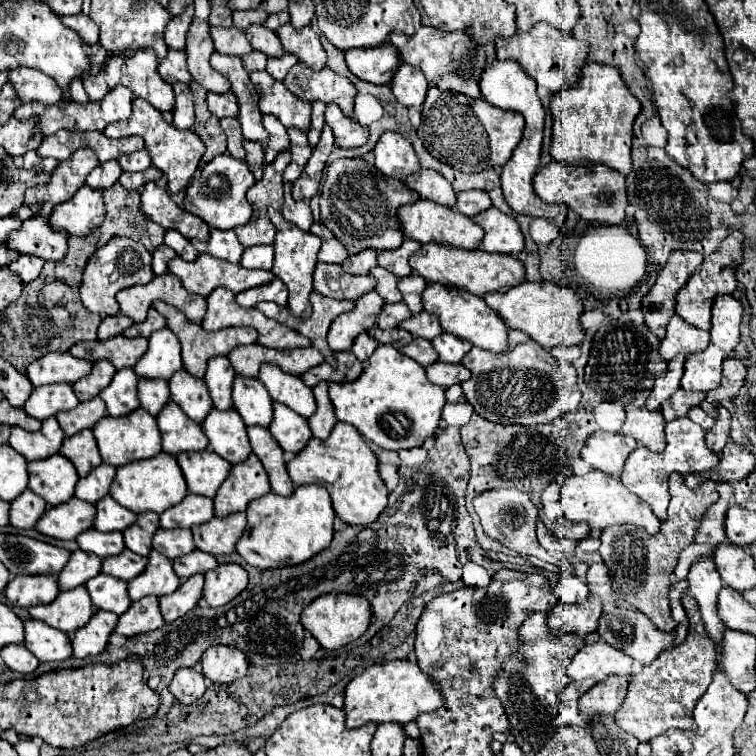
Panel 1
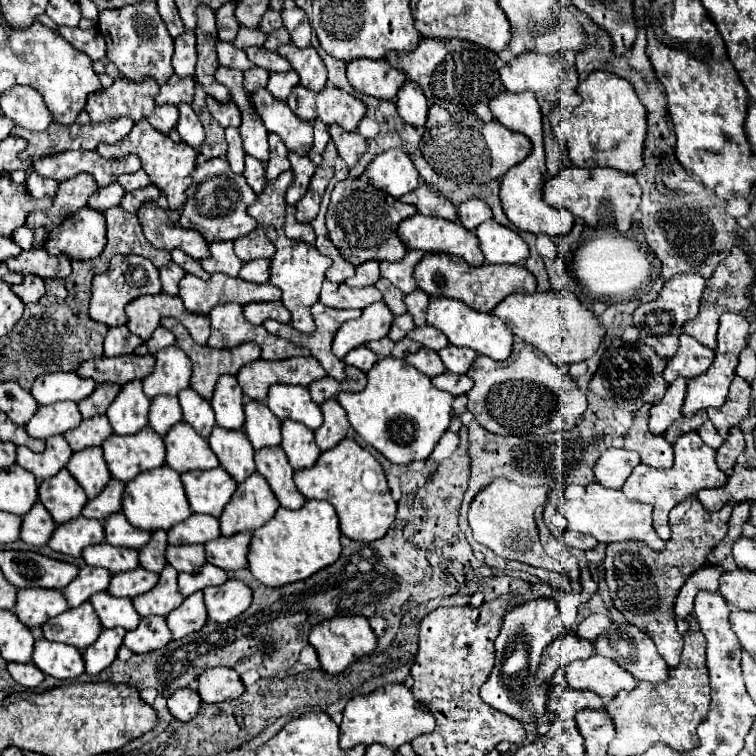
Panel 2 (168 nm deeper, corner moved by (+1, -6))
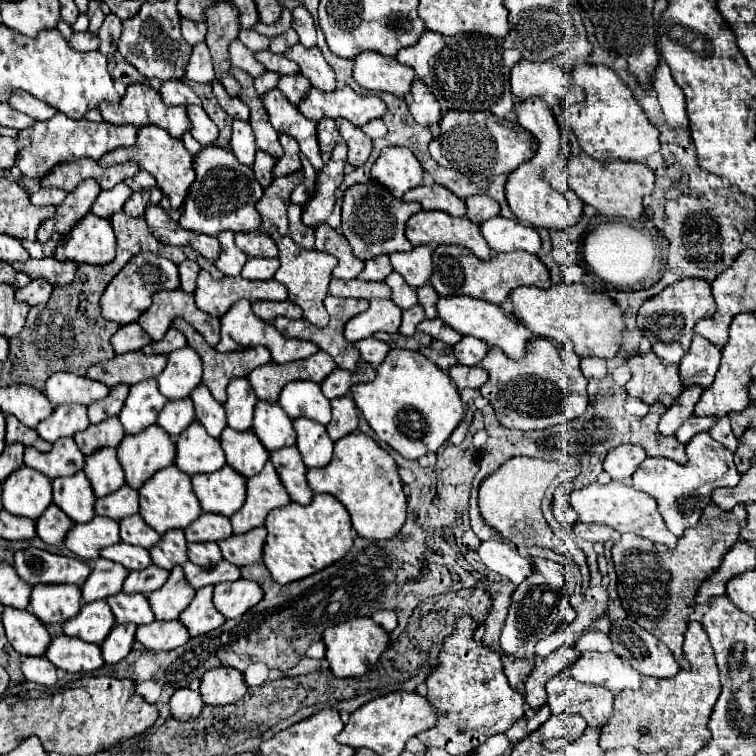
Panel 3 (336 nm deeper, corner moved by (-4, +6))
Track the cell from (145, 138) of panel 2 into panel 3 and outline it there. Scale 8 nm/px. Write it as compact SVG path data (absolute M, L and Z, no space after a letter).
M145 126L137 132L137 144L133 148L125 148L125 150L113 150L109 154L105 154L99 164L103 168L115 166L115 164L123 164L123 162L137 162L139 170L149 172L155 180L157 180L157 188L171 200L171 208L177 210L181 208L185 196L187 196L187 188L191 186L191 182L195 180L195 172L193 172L193 156L185 150L181 140L173 140L165 130L161 130L159 126Z

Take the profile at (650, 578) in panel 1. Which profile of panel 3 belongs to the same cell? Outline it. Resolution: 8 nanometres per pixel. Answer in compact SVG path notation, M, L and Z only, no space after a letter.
M709 504L709 508L703 510L697 528L687 530L673 550L633 534L619 536L619 540L613 544L613 562L619 578L617 592L623 610L627 612L629 620L647 632L653 632L653 636L667 644L681 670L691 668L683 656L683 636L691 622L691 614L695 612L695 596L701 580L715 572L717 564L721 564L721 556L725 556L729 546L739 540L743 526L745 504L737 504L737 508L731 512L721 510L717 504Z

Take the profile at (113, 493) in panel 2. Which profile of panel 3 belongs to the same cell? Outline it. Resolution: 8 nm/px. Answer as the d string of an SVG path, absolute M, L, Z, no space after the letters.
M127 484L105 498L97 498L95 502L95 514L113 520L123 520L125 516L133 516L137 512L139 512L139 494Z

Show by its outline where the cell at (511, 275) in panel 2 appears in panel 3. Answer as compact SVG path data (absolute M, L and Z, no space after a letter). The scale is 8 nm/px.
M437 246L433 252L433 278L431 284L417 288L419 304L425 308L427 318L437 318L437 300L439 296L473 296L493 304L503 304L511 290L519 286L537 286L547 290L551 286L551 276L545 264L529 252L507 252L495 254L489 262L479 260L465 246Z

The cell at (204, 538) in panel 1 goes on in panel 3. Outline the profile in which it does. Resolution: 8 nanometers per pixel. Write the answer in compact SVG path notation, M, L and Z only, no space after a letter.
M261 526L245 534L233 534L229 540L221 540L219 548L227 562L241 568L241 566L257 564L261 560L265 538L267 538L267 530Z

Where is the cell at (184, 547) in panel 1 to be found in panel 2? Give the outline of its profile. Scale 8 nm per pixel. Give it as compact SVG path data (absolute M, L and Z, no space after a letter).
M182 544L182 546L168 546L166 560L178 572L194 572L206 562L204 546L200 544Z

